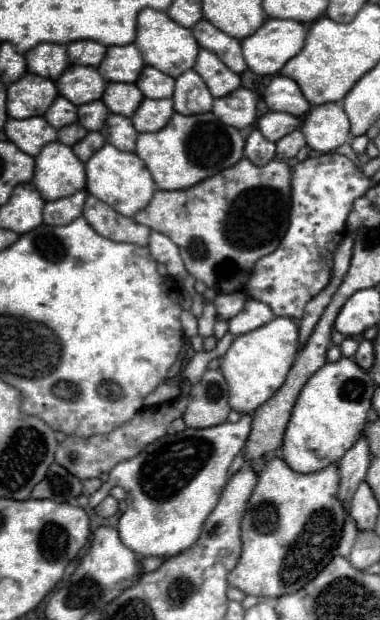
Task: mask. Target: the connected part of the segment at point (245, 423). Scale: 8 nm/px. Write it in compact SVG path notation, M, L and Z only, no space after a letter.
M244 414L236 424L224 422L204 430L186 428L178 434L166 434L158 438L156 442L148 444L138 456L114 466L114 470L110 472L110 480L106 484L120 486L128 492L128 508L118 522L120 540L142 558L176 556L182 550L190 548L198 540L204 520L216 508L216 502L228 482L228 468L232 460L238 456L238 452L244 448L250 430L252 430L252 416L248 414Z

